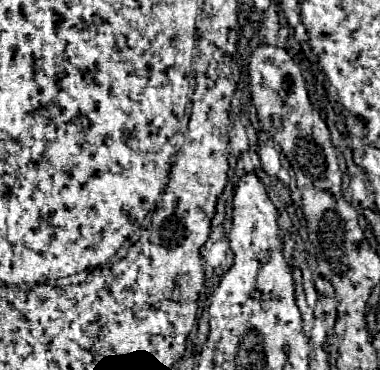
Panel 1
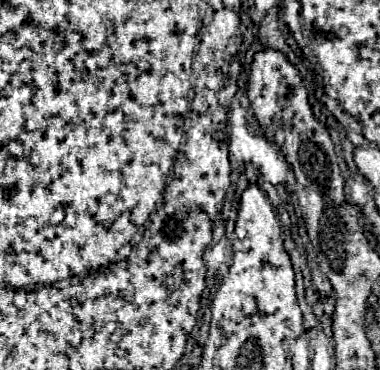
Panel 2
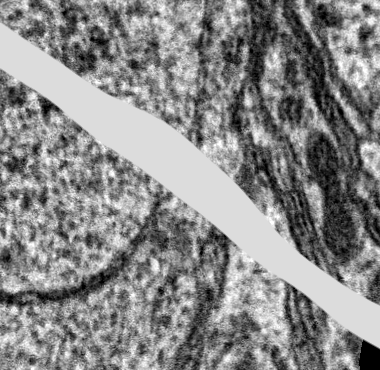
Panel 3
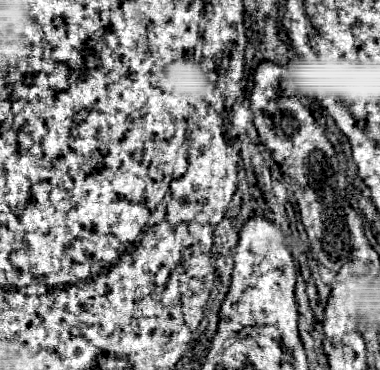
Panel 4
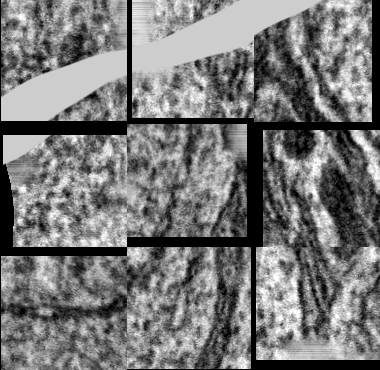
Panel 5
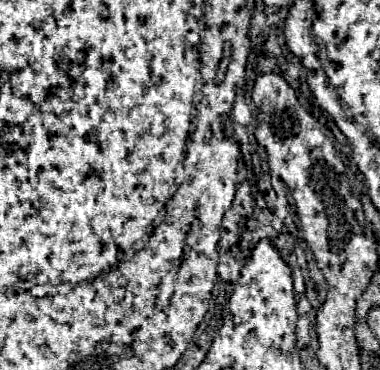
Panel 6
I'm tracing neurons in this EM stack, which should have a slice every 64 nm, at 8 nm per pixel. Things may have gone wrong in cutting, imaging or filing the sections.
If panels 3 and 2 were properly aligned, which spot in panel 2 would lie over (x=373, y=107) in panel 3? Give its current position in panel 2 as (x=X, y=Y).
(x=368, y=116)

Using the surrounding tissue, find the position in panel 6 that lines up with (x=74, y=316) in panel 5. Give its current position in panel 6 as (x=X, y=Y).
(x=64, y=290)

